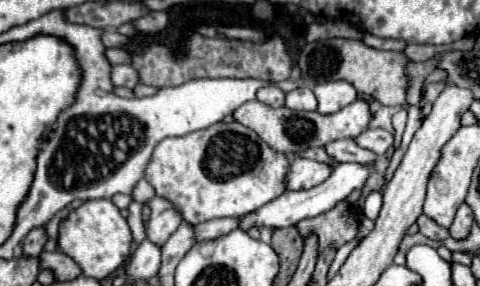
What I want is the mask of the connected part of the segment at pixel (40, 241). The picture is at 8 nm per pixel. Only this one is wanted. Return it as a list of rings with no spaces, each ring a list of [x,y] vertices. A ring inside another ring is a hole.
[[[36,227],[36,229],[32,229],[32,231],[26,235],[24,243],[22,243],[22,253],[24,253],[24,255],[30,255],[30,257],[40,255],[40,253],[44,251],[46,239],[48,239],[46,227]]]

